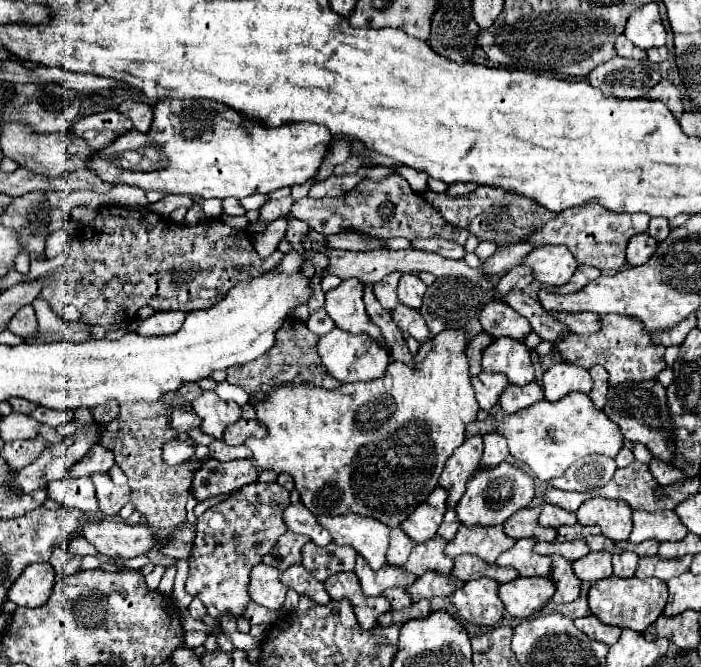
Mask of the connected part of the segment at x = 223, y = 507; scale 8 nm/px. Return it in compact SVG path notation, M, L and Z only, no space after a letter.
M250 483L246 489L238 489L230 495L230 499L220 501L218 505L210 507L204 511L204 515L198 517L198 527L196 527L196 539L194 539L194 549L192 555L188 557L188 579L186 579L186 591L200 599L212 619L220 619L222 615L232 615L232 617L242 617L246 605L250 603L250 593L248 593L248 573L250 569L262 561L266 553L274 547L274 541L286 531L286 525L282 521L284 509L290 505L290 493L278 485L278 483Z

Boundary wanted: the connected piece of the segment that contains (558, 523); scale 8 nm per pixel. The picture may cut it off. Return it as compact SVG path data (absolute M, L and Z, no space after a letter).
M544 505L540 517L538 517L538 523L542 527L562 527L562 525L574 525L576 523L576 515L566 511L566 509L558 509L554 505Z

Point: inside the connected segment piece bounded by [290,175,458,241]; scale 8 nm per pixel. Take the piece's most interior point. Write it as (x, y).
(389, 208)

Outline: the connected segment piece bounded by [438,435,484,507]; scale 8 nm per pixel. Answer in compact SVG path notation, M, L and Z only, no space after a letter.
M474 435L462 443L458 453L452 453L450 461L446 461L446 469L440 475L440 485L448 489L448 507L454 507L466 491L466 481L478 471L480 459L484 453L482 437Z

